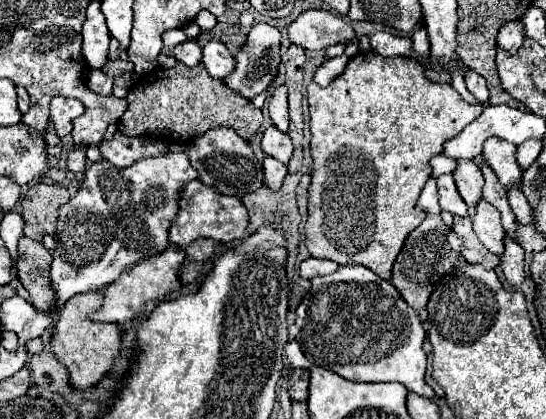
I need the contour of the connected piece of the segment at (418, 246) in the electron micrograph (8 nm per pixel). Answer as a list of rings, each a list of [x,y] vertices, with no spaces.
[[[428,179],[428,183],[424,185],[418,205],[426,213],[426,219],[422,221],[422,225],[418,229],[414,229],[406,237],[402,251],[394,261],[392,285],[400,291],[400,295],[406,299],[406,303],[410,303],[410,307],[414,307],[418,311],[420,319],[426,321],[428,319],[428,311],[426,311],[428,299],[430,299],[432,291],[440,285],[440,281],[460,265],[462,251],[464,251],[464,239],[458,233],[454,233],[450,227],[444,225],[444,221],[440,217],[440,205],[438,205],[438,193],[436,193],[434,179]]]

